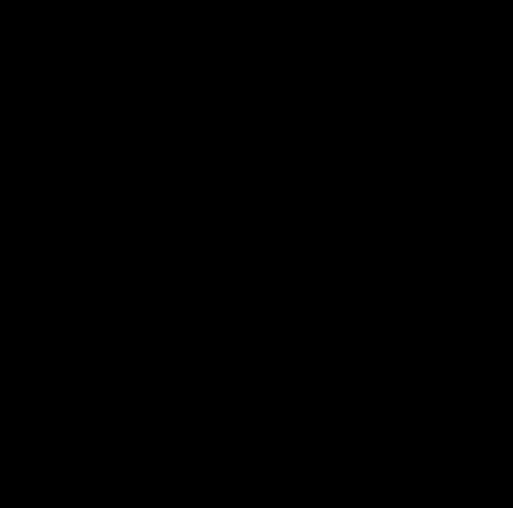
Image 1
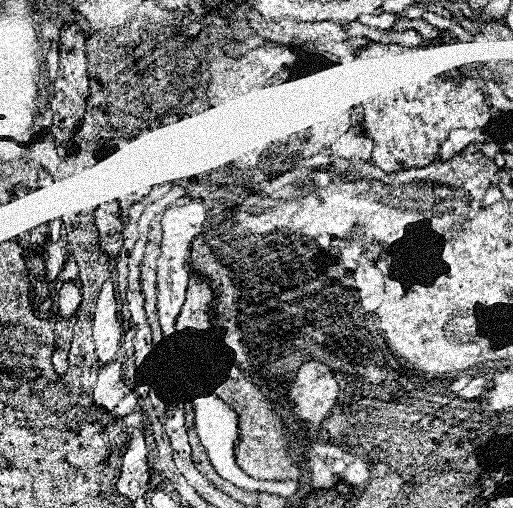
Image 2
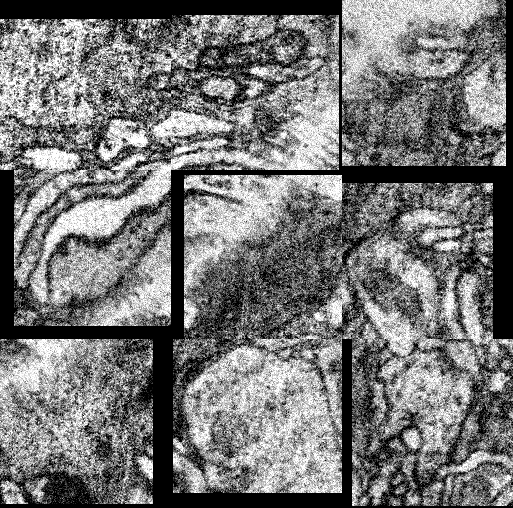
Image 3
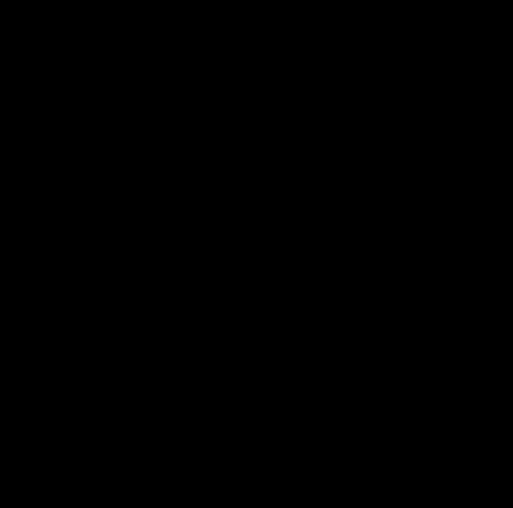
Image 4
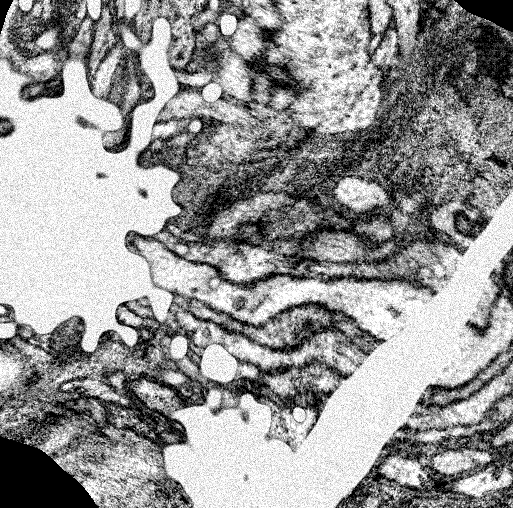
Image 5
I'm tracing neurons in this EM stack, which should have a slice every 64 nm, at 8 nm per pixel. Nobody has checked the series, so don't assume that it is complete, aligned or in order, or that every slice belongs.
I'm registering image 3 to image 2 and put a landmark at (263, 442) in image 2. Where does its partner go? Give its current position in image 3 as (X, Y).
(86, 256)

